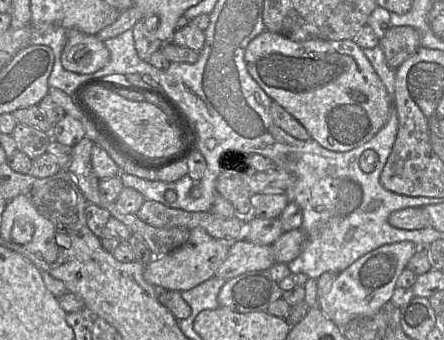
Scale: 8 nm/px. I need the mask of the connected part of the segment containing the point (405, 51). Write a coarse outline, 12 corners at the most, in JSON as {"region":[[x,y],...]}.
{"region":[[410,26],[390,27],[380,39],[394,70],[420,45]]}

